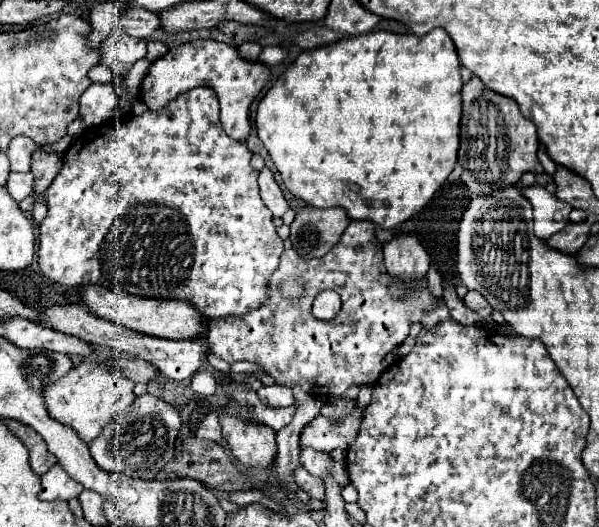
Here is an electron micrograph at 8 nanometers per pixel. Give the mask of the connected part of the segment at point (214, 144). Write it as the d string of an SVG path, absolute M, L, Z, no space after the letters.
M197 87L193 91L187 91L185 95L179 95L163 107L161 111L145 111L143 115L125 115L123 119L114 121L114 128L103 125L97 129L83 131L79 137L75 137L69 151L63 155L63 167L45 191L45 205L47 205L47 217L39 225L39 267L55 283L67 285L67 287L79 287L79 285L103 285L103 287L115 287L121 291L127 291L131 295L139 297L153 297L153 299L181 299L191 303L205 319L217 319L217 317L229 317L229 315L245 315L249 311L255 311L265 303L269 297L269 277L279 267L279 255L283 253L283 241L275 233L273 215L269 215L269 209L259 197L259 185L257 185L257 171L251 167L253 153L245 143L239 143L225 135L221 121L219 121L219 103L213 95L213 89L209 87Z

